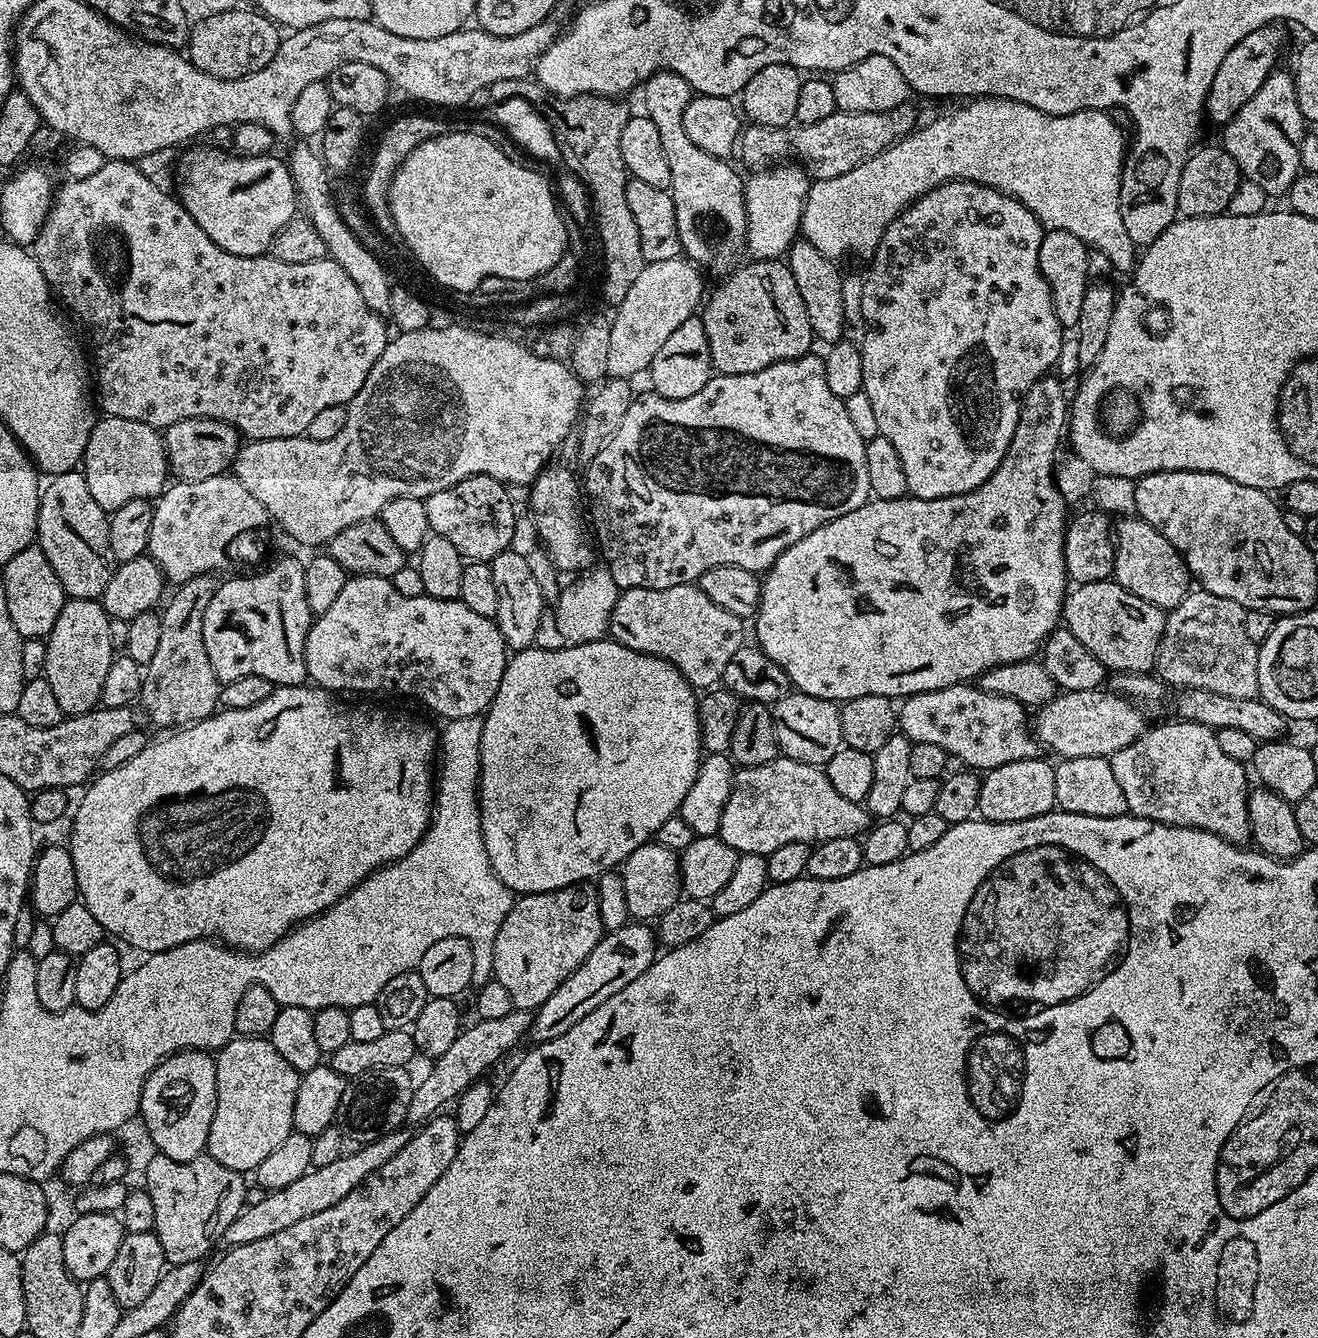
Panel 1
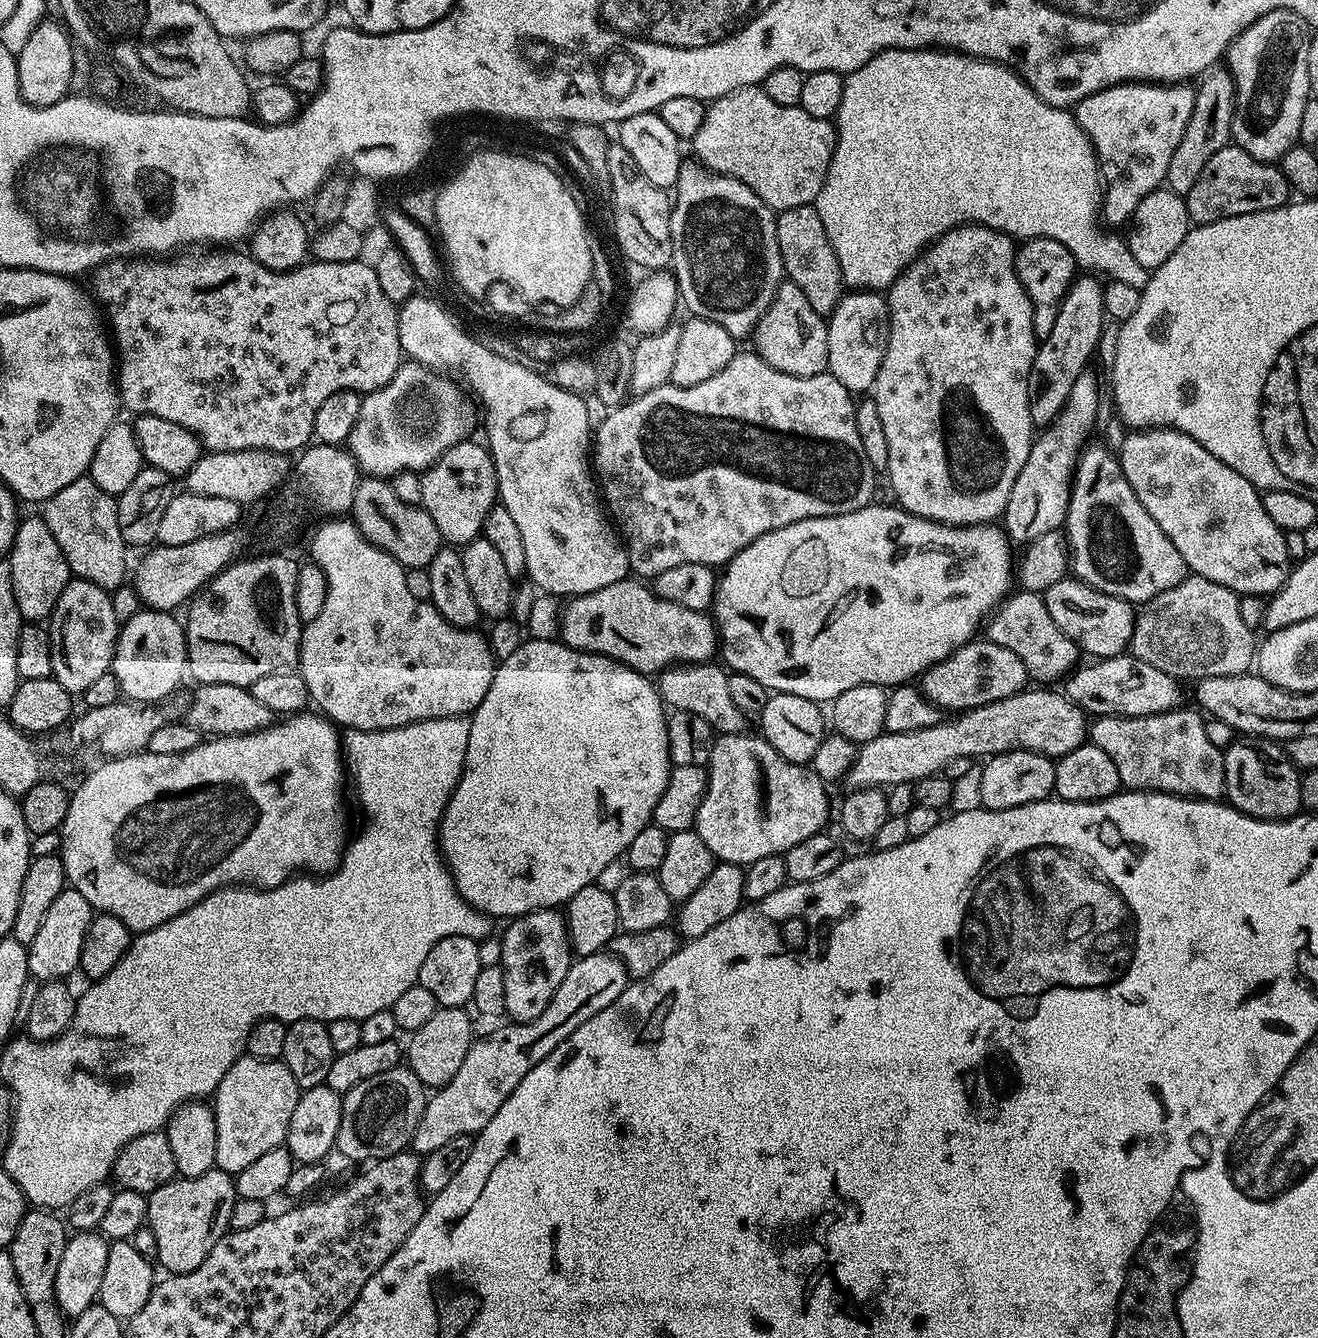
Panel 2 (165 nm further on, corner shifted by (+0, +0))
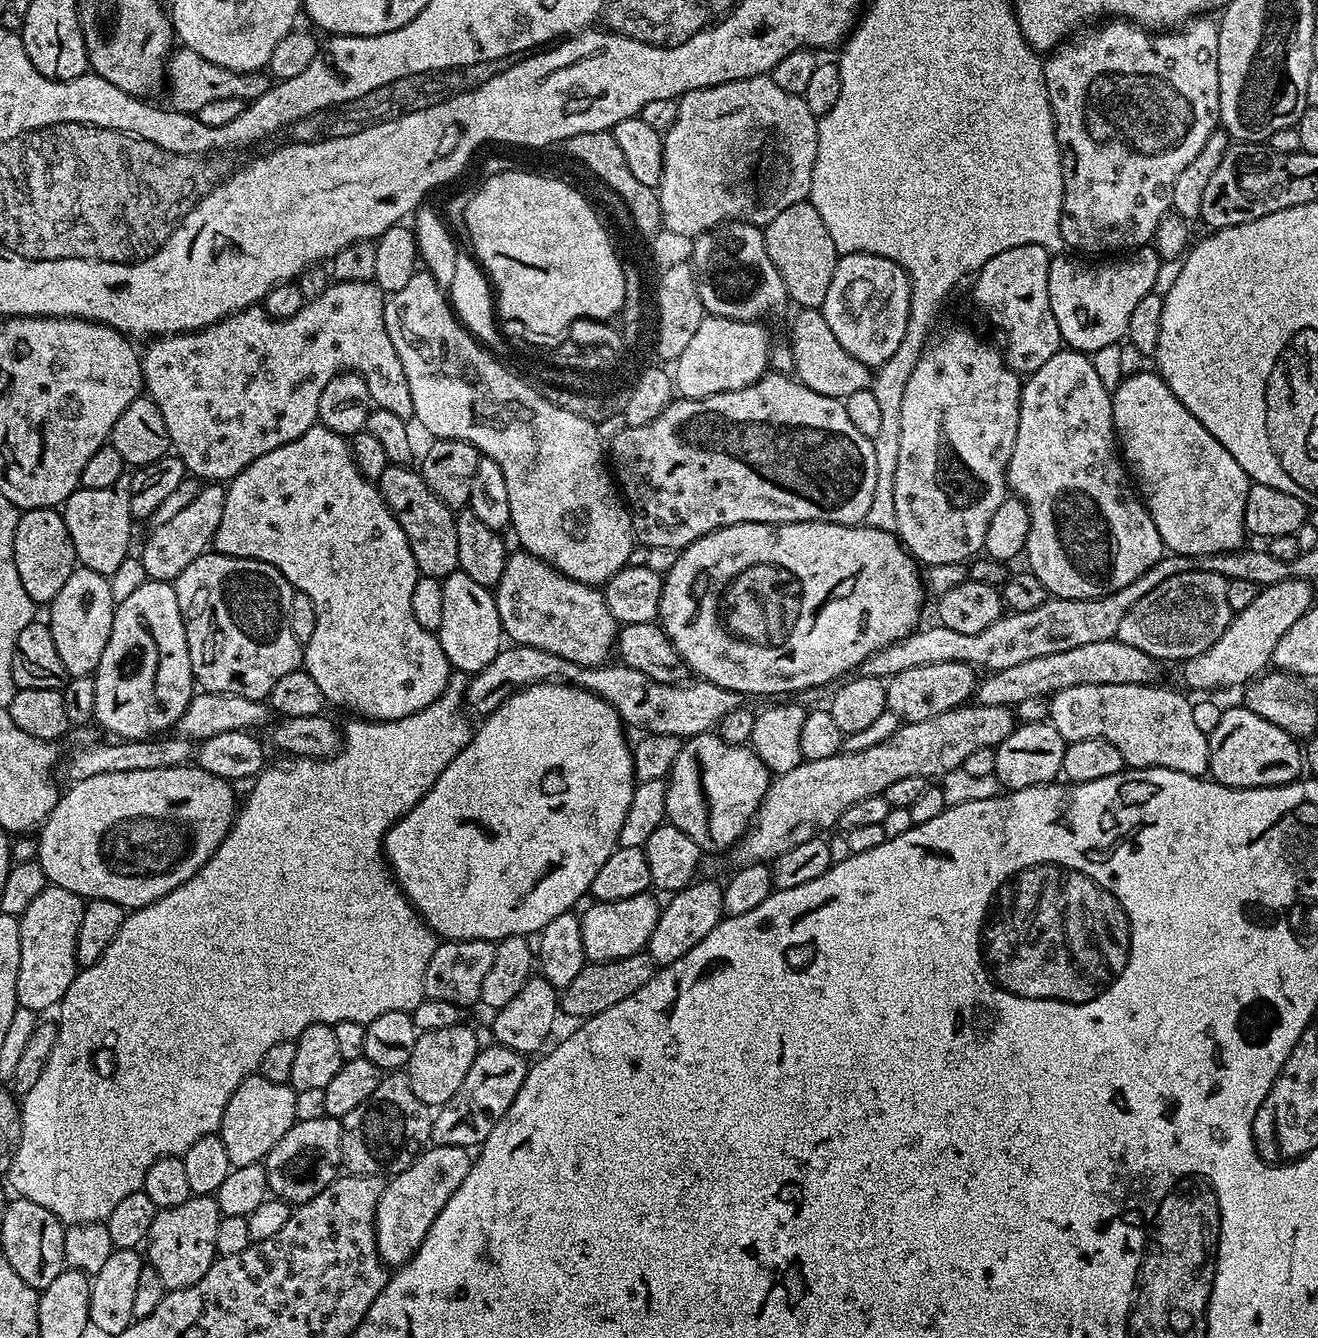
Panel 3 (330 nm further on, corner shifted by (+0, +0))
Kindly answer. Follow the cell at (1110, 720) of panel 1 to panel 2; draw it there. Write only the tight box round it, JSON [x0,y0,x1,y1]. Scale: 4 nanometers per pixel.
[846,686,1090,790]

